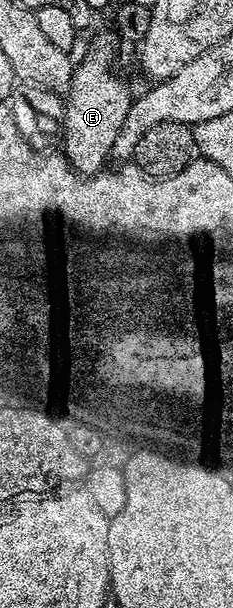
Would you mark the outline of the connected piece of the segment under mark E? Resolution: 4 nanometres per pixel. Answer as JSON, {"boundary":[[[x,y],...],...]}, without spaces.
{"boundary":[[[102,41],[94,45],[86,53],[86,58],[74,66],[74,78],[65,98],[66,120],[64,122],[64,138],[66,137],[65,156],[70,158],[70,164],[75,170],[86,175],[93,175],[103,168],[102,165],[113,154],[116,135],[120,135],[120,127],[124,127],[124,115],[128,115],[132,93],[126,90],[126,85],[114,74],[114,45],[110,41]]]}

